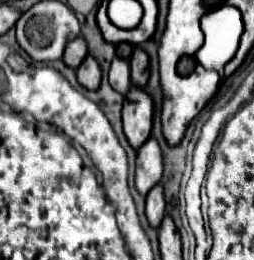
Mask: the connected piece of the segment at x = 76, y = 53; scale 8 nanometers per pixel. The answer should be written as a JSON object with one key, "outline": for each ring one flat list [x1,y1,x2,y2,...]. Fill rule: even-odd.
{"outline":[[77,36,71,42,67,42,65,54,63,54,63,60,65,60,67,66,77,68,83,62,85,56,87,56,87,42,85,42,83,36]]}

